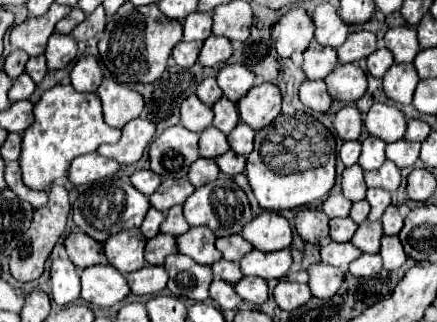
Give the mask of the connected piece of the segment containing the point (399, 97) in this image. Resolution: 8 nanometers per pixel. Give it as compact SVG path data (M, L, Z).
M395 63L383 77L383 91L389 99L401 105L409 105L413 101L417 83L419 83L419 75L413 63L407 63L407 65Z

